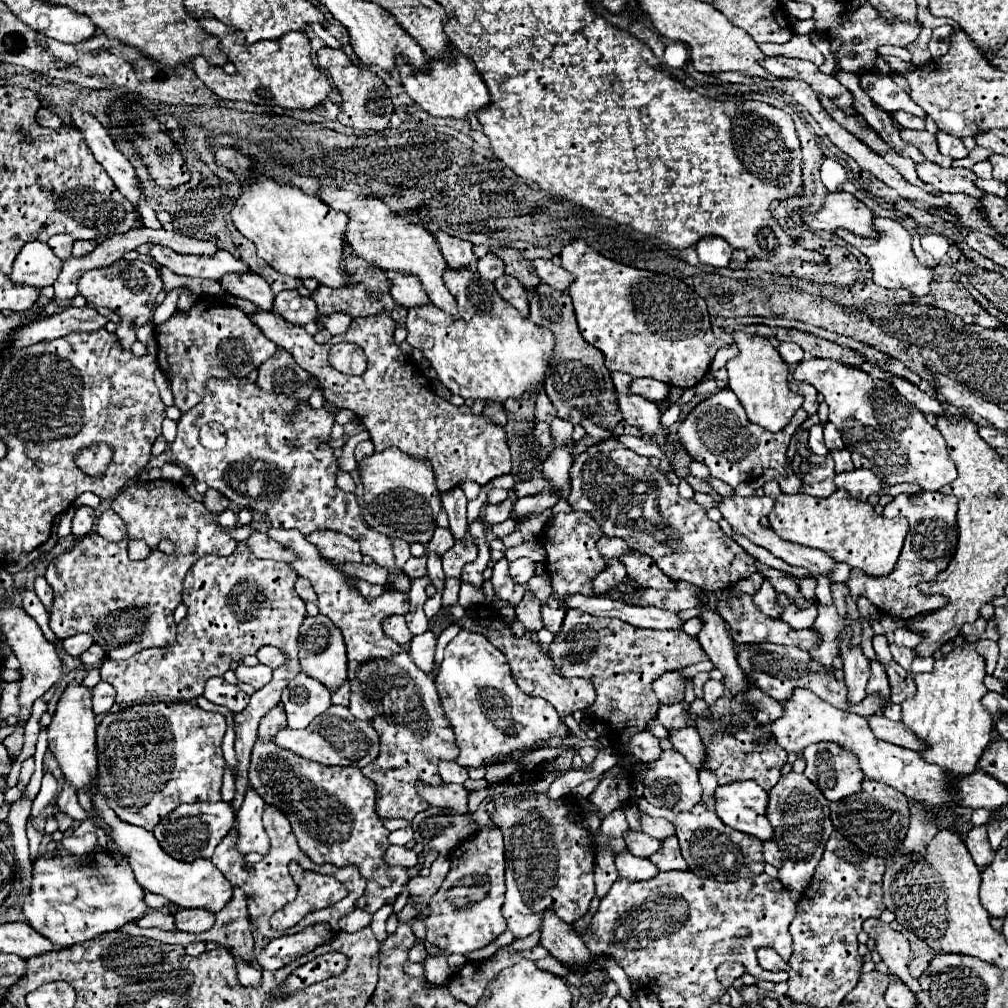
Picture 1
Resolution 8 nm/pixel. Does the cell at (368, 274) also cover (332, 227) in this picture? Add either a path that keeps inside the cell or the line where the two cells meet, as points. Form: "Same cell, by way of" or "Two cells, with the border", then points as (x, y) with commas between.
Two cells, with the border (347, 244), (344, 247), (344, 259), (346, 260), (346, 269), (354, 276), (354, 279)

